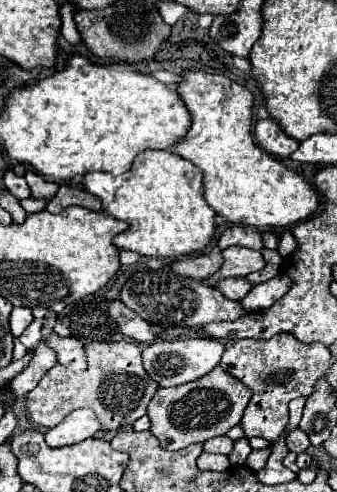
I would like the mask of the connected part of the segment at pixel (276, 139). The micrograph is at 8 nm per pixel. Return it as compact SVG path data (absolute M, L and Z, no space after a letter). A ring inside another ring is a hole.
M271 117L261 119L255 125L255 137L257 137L259 147L275 157L289 157L299 147L299 143L287 133L283 133L281 125Z

